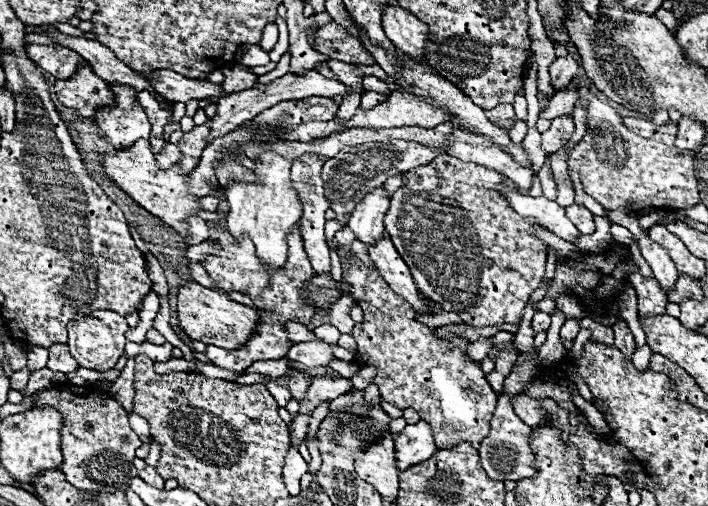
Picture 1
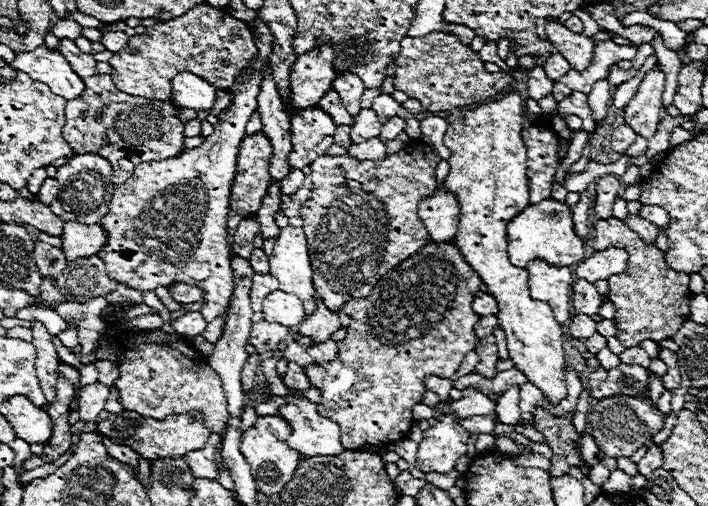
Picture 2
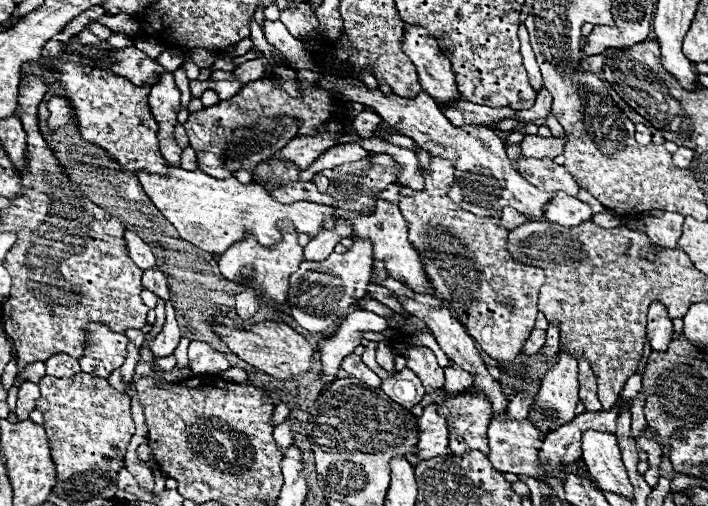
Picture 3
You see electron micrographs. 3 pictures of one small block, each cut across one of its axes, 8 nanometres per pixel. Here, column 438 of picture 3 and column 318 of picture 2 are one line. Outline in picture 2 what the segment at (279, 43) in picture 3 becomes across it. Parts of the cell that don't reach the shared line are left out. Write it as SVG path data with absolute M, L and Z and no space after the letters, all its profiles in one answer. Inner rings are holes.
M318 106L292 116L292 168L310 166L314 158L326 154L328 146L334 144L334 130L336 124L326 112L318 110Z

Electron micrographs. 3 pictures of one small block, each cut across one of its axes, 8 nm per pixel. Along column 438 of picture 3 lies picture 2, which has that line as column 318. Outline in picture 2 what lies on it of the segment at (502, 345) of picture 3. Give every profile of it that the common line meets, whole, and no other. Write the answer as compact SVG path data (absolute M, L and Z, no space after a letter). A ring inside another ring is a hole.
M412 142L382 162L356 160L350 156L322 156L312 168L312 194L302 204L300 216L304 220L304 234L312 260L312 284L316 296L328 310L340 312L350 298L368 298L372 288L390 270L414 256L426 242L426 230L418 220L418 204L436 190L434 170L442 158L424 142Z

